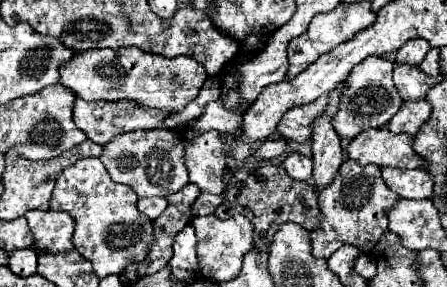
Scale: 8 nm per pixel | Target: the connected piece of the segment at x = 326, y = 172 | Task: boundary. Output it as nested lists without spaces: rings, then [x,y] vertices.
[[[339,83],[331,93],[329,93],[329,103],[327,109],[315,117],[311,123],[313,135],[311,135],[311,147],[313,147],[313,181],[317,191],[325,187],[329,181],[333,181],[335,173],[339,171],[343,163],[343,149],[341,149],[341,139],[335,133],[331,119],[335,117],[341,97],[345,93],[345,83]]]

